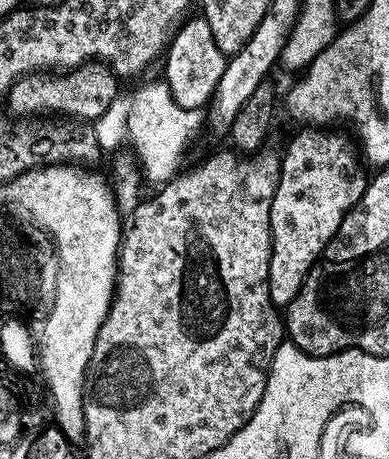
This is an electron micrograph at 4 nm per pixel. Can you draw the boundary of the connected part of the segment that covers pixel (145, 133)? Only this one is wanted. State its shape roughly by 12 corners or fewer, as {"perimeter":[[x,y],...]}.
{"perimeter":[[164,80],[118,96],[92,124],[118,150],[129,119],[141,123],[142,176],[176,176],[205,119],[180,107]]}

